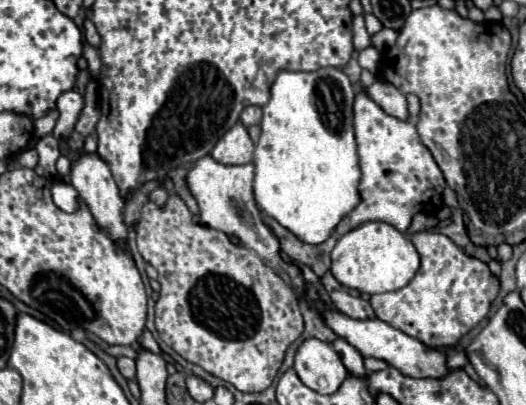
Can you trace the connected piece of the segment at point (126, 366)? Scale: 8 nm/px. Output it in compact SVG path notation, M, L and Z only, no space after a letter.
M122 356L122 358L118 358L118 370L122 372L122 376L124 376L126 380L132 380L132 378L136 376L136 362Z

